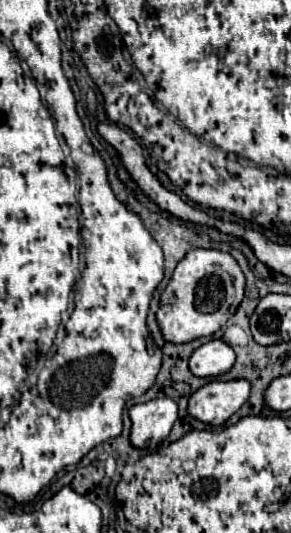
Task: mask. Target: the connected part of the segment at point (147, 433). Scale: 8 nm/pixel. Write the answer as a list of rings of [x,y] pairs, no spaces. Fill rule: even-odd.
[[[154,398],[130,408],[130,444],[142,450],[154,450],[178,420],[178,406],[170,398]]]

